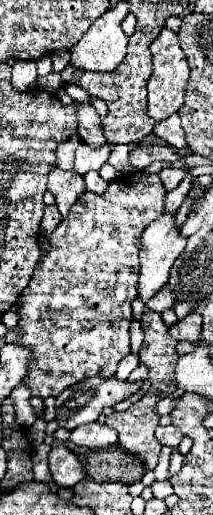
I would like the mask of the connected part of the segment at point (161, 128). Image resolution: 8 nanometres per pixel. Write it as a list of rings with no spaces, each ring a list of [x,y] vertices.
[[[171,114],[167,120],[161,120],[155,124],[153,130],[161,140],[165,140],[169,146],[183,148],[185,146],[185,132],[181,128],[181,120],[177,114]]]

